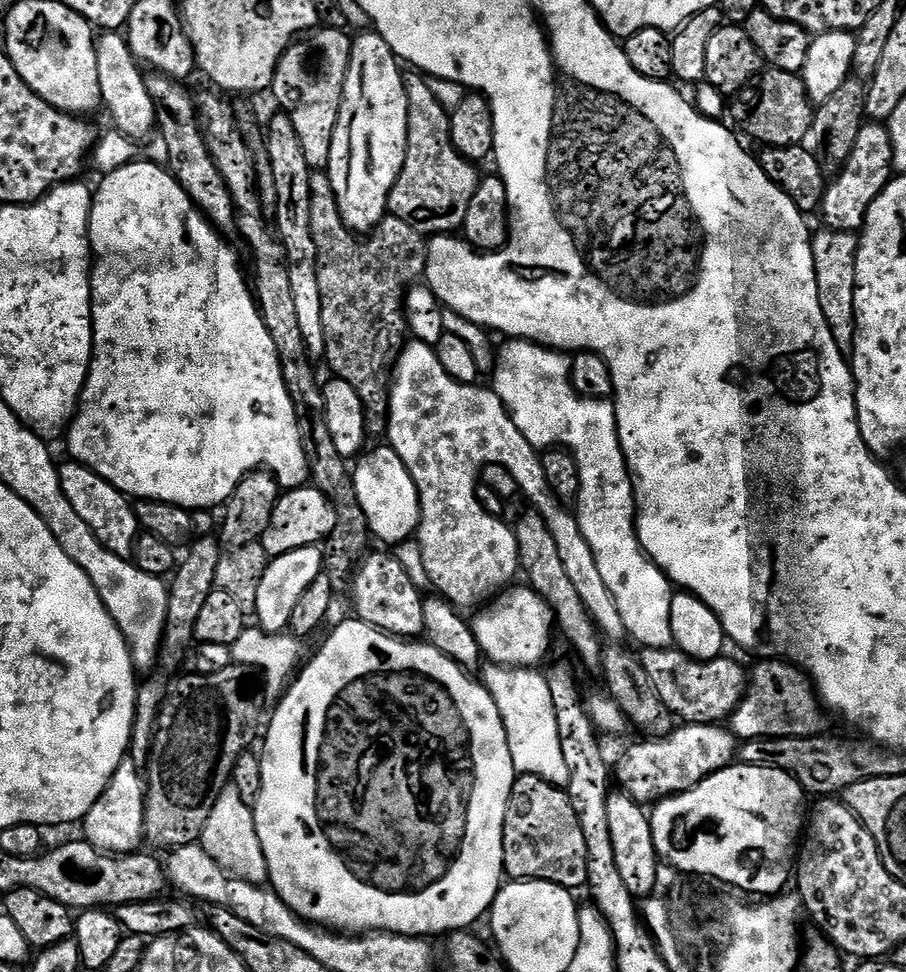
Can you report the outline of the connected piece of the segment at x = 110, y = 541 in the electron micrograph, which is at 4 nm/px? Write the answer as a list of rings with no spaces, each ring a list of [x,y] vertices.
[[[67,463],[59,465],[60,485],[62,494],[66,494],[66,502],[74,506],[74,514],[78,514],[78,518],[90,526],[94,538],[98,538],[106,550],[125,558],[131,557],[136,548],[136,538],[142,532],[133,501],[110,482],[103,480],[97,472],[91,472],[85,464]]]

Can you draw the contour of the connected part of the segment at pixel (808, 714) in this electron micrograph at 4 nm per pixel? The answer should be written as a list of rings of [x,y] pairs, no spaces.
[[[772,658],[751,669],[748,693],[733,710],[730,731],[737,741],[767,736],[819,736],[825,731],[825,709],[811,680],[791,662]]]

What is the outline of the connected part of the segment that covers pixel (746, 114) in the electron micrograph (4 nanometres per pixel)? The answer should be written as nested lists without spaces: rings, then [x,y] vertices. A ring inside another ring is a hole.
[[[769,67],[759,77],[755,88],[756,92],[748,90],[736,93],[730,104],[730,116],[732,112],[733,120],[731,123],[737,129],[739,129],[738,127],[744,128],[745,134],[750,139],[757,140],[760,146],[781,148],[791,144],[803,145],[806,134],[812,125],[814,111],[814,105],[808,99],[808,91],[803,79],[795,72],[783,72]]]

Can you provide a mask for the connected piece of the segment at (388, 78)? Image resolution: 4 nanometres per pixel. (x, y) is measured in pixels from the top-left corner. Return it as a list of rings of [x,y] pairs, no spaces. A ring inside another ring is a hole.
[[[361,31],[353,39],[350,66],[346,70],[346,82],[342,94],[342,106],[338,114],[338,126],[334,126],[334,142],[330,142],[330,158],[326,169],[338,204],[338,214],[353,234],[371,232],[379,226],[385,216],[389,215],[390,190],[398,182],[398,174],[402,174],[402,166],[406,162],[408,99],[404,85],[405,73],[400,72],[400,68],[402,69],[401,61],[376,31]]]

